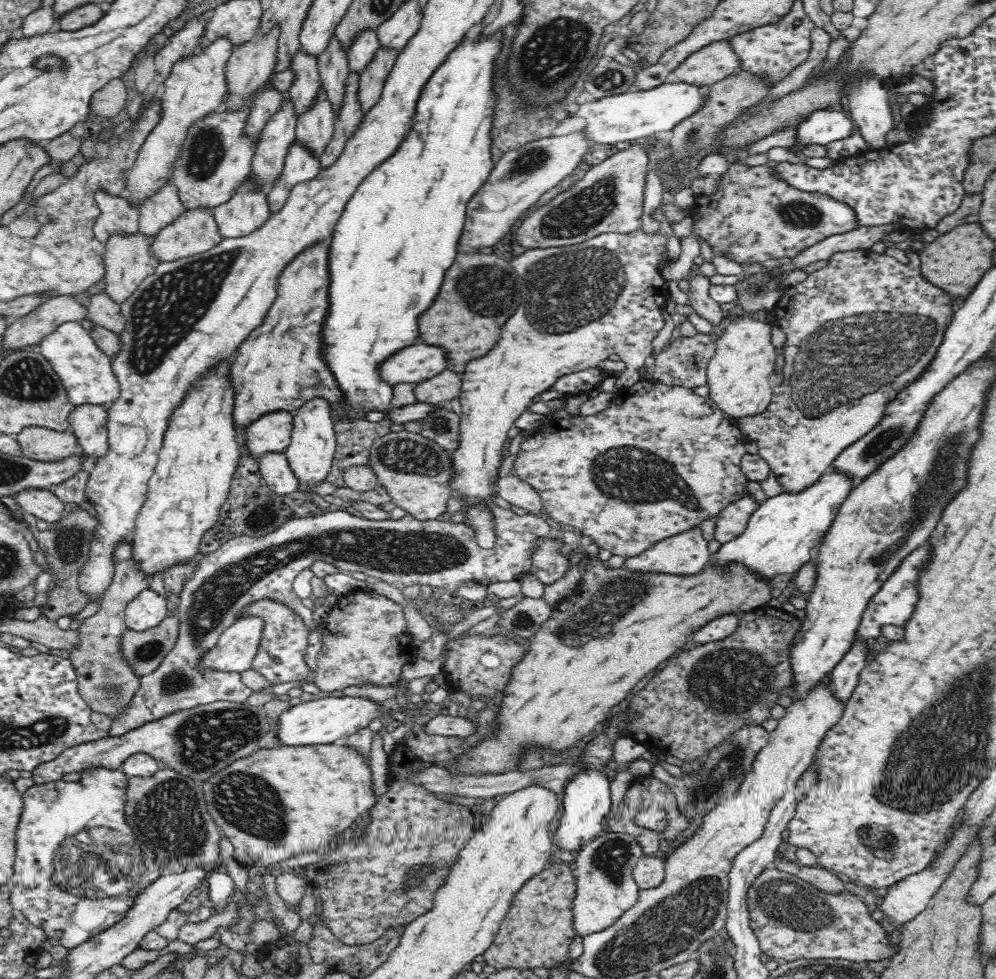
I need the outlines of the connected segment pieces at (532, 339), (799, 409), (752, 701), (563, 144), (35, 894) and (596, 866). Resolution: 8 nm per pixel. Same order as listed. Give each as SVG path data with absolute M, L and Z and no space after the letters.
M642 229L631 233L602 233L601 235L592 237L590 240L585 240L580 244L572 244L568 246L550 246L550 248L526 248L522 246L520 252L516 252L514 260L509 262L513 268L514 286L518 288L520 294L520 306L504 324L500 335L500 342L488 352L486 356L471 360L461 375L462 384L460 384L460 394L458 394L459 402L461 405L460 422L459 422L459 435L460 442L458 448L451 451L450 458L452 462L452 477L449 483L451 488L451 495L462 499L464 506L460 510L464 510L465 517L462 524L466 524L471 530L474 530L476 543L483 549L491 549L496 544L496 528L494 527L494 519L491 508L493 503L493 495L499 494L498 480L500 478L499 471L504 460L502 450L504 450L504 442L510 441L508 438L508 430L515 426L516 419L522 414L528 412L529 406L539 398L539 395L549 390L550 386L566 374L572 372L580 372L586 368L594 368L598 366L602 360L606 360L610 354L618 354L619 360L625 362L628 370L636 370L640 366L644 366L646 358L650 356L653 351L652 340L656 338L656 334L664 328L664 318L662 317L662 308L665 308L665 302L668 298L668 285L666 279L658 269L660 258L666 254L666 238L661 233L654 235L645 234Z
M865 248L837 252L830 258L828 266L811 272L803 282L786 286L780 300L773 306L771 312L775 323L786 335L786 341L782 346L784 364L780 368L782 381L772 387L771 403L764 412L756 416L736 419L734 424L741 429L748 440L756 441L757 454L768 464L772 475L776 477L776 481L782 486L782 494L800 494L800 492L812 488L814 484L818 484L820 479L829 473L830 468L836 461L836 456L845 448L848 448L850 444L854 444L856 440L862 438L866 432L870 432L880 422L880 418L884 416L886 404L896 398L896 392L902 390L912 380L916 380L926 370L930 360L934 358L934 354L936 354L936 350L942 342L944 328L950 324L956 306L952 304L952 299L950 299L948 293L942 291L936 285L928 283L920 275L921 261L918 252L909 253L907 257L909 259L908 264L901 264L898 260L886 256L885 253L877 254Z
M764 605L754 612L742 614L739 622L740 626L730 636L682 651L677 657L673 656L663 671L630 700L629 710L639 712L641 717L629 724L629 736L650 749L656 748L667 755L690 762L694 758L703 758L708 750L724 743L740 726L761 725L770 717L770 708L776 704L780 690L784 686L792 686L791 658L788 652L801 620L792 613Z
M581 131L536 139L516 150L503 152L486 182L472 195L466 206L464 228L458 238L458 251L477 252L503 240L512 226L520 220L520 216L540 200L540 196L554 184L564 180L578 166L584 152L591 145Z
M90 766L82 768L79 779L76 781L54 780L44 784L34 784L21 794L23 798L22 814L16 826L15 863L11 879L6 882L5 889L10 895L11 905L14 912L20 911L34 926L41 928L47 938L55 939L59 945L67 949L75 948L92 937L108 930L111 926L119 923L132 908L137 896L156 879L163 874L156 860L156 854L144 843L138 843L136 835L125 819L125 800L127 797L127 786L129 776L124 774L120 766L118 768L105 768L105 766Z
M605 830L575 854L573 872L577 881L573 902L573 927L580 936L600 932L614 924L636 902L639 889L632 868L644 851L635 836Z

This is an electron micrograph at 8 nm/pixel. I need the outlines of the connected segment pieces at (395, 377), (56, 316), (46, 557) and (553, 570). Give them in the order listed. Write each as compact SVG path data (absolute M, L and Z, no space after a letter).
M424 343L396 350L382 364L378 364L376 373L384 382L392 385L419 383L446 369L444 349L436 346L424 346Z
M60 295L52 296L46 302L40 304L26 316L13 320L4 335L3 348L18 349L28 344L39 344L40 340L48 334L52 334L60 324L68 321L83 322L88 319L89 311L87 310L85 299L77 295Z
M82 505L70 506L62 514L58 523L50 524L48 530L34 532L38 543L38 555L47 572L52 577L48 601L41 608L41 615L55 622L62 616L73 617L89 604L90 597L80 590L80 573L91 553L92 542L96 538L96 528L100 521Z
M552 536L539 537L530 546L530 573L543 586L550 586L560 580L573 567L577 567L584 574L593 563L593 558L583 551L581 559L572 563L572 554L562 554L565 542Z

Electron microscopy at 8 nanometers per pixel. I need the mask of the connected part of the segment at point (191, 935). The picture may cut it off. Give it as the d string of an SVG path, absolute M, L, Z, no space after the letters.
M231 900L225 911L217 914L212 914L208 920L202 922L188 921L179 928L177 938L188 944L194 945L201 940L206 940L210 936L216 935L217 930L224 926L228 927L237 921L237 907Z

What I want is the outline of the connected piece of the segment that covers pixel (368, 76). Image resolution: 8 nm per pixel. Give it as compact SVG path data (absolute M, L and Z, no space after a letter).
M381 45L371 62L359 73L358 98L363 112L368 112L378 100L399 52Z

